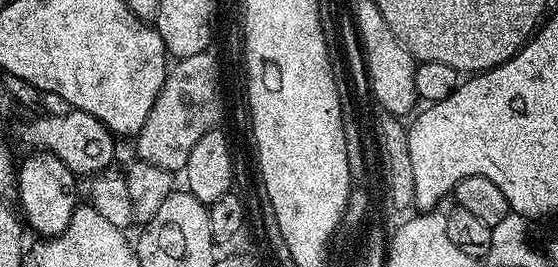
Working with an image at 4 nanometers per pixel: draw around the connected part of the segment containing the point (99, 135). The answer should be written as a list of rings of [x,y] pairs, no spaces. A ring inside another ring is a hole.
[[[73,108],[65,115],[35,116],[39,117],[33,118],[23,129],[23,141],[31,145],[27,147],[57,155],[57,159],[61,159],[61,163],[65,163],[65,167],[77,175],[98,175],[112,166],[110,163],[115,157],[117,138],[105,127],[105,123],[101,123],[101,119]]]

